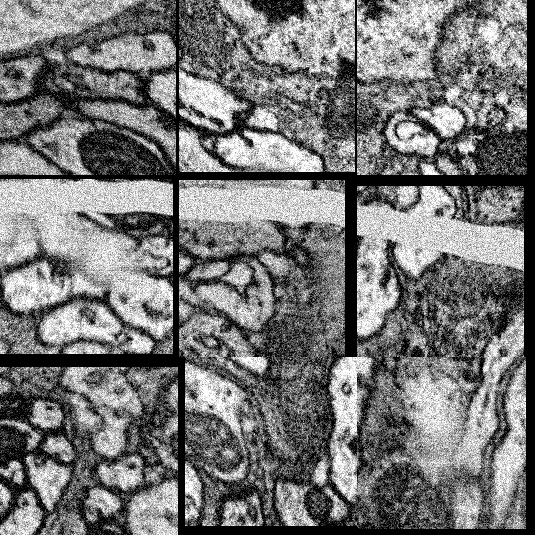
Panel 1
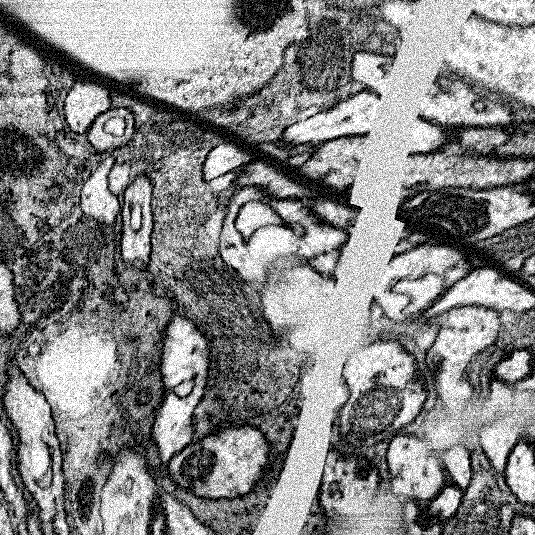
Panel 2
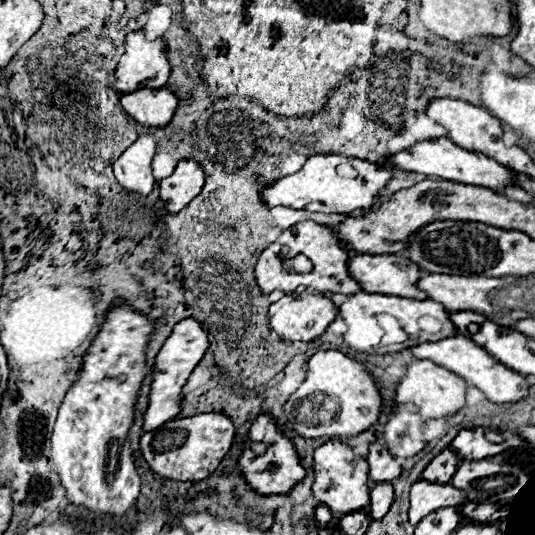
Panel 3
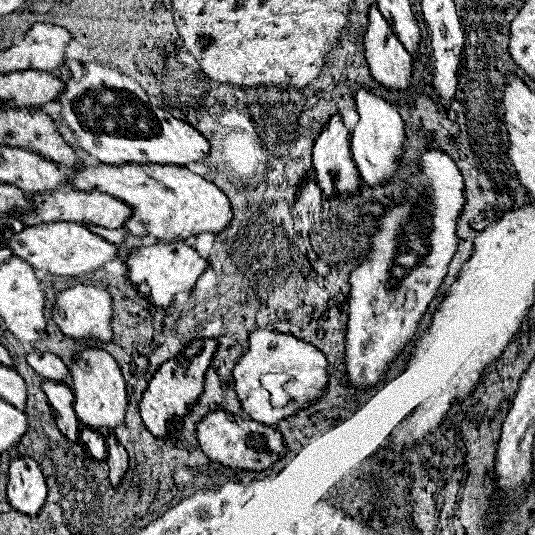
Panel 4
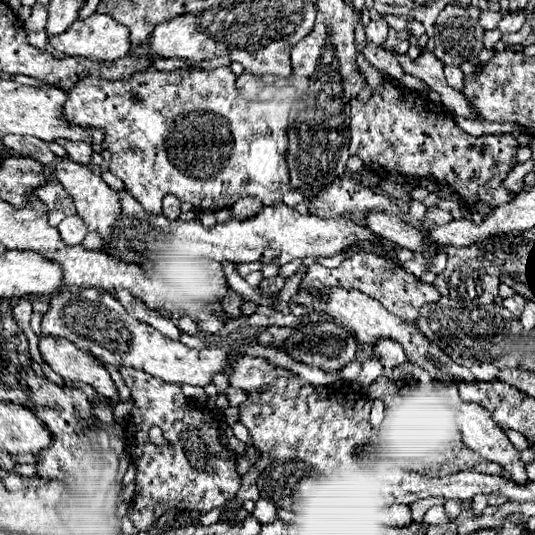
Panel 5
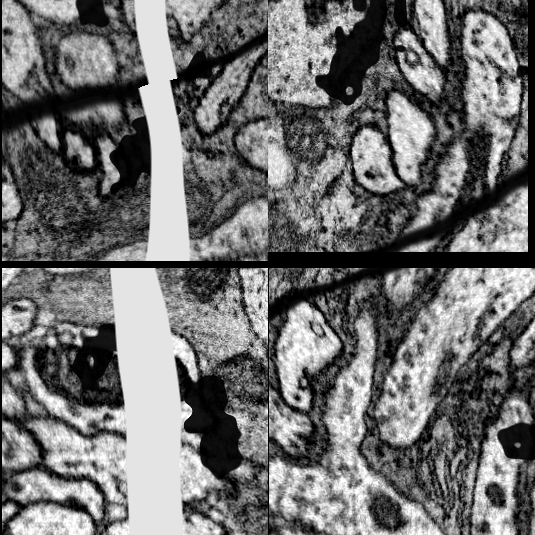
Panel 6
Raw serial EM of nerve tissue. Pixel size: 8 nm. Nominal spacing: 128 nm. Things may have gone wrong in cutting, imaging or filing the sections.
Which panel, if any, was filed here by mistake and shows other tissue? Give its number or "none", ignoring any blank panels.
5

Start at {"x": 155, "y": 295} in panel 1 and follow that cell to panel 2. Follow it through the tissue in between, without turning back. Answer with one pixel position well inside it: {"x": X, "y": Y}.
{"x": 451, "y": 260}

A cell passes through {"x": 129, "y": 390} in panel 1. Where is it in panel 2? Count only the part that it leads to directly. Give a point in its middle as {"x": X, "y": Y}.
{"x": 469, "y": 331}

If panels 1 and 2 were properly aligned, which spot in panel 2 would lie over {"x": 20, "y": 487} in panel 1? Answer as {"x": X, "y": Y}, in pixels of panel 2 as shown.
{"x": 521, "y": 459}

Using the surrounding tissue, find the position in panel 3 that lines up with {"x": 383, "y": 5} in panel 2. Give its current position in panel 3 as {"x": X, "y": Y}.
{"x": 462, "y": 53}

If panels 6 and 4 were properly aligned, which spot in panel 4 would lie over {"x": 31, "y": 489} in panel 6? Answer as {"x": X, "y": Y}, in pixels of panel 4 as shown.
{"x": 28, "y": 206}

